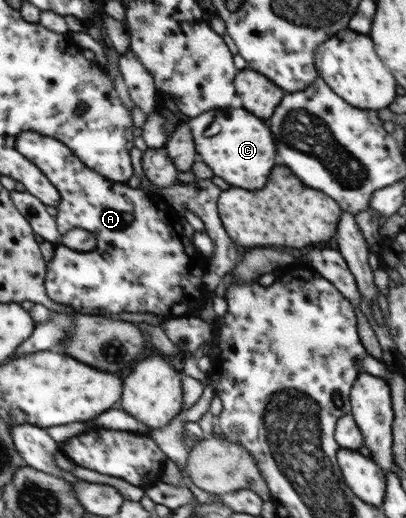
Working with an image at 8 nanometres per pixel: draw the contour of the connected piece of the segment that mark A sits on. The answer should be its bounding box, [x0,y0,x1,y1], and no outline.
[17,131,213,320]

